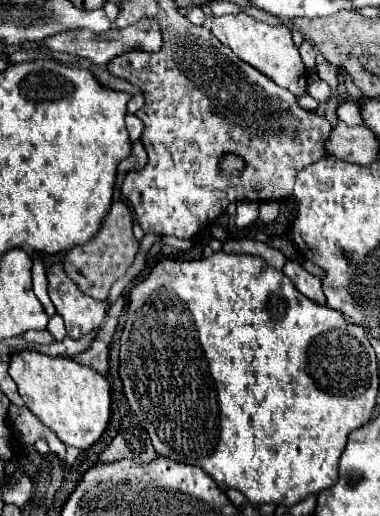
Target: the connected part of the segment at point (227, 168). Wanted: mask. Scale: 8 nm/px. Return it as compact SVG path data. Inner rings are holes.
M229 154L229 156L225 156L225 158L223 158L223 162L221 162L221 168L223 168L223 172L225 172L225 174L239 172L239 170L243 168L243 162L241 162L239 158L235 158L233 154Z

